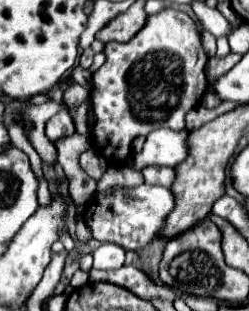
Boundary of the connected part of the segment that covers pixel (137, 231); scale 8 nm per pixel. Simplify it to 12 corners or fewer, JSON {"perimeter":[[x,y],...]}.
{"perimeter":[[140,185],[90,203],[94,239],[136,251],[158,237],[174,193]]}

